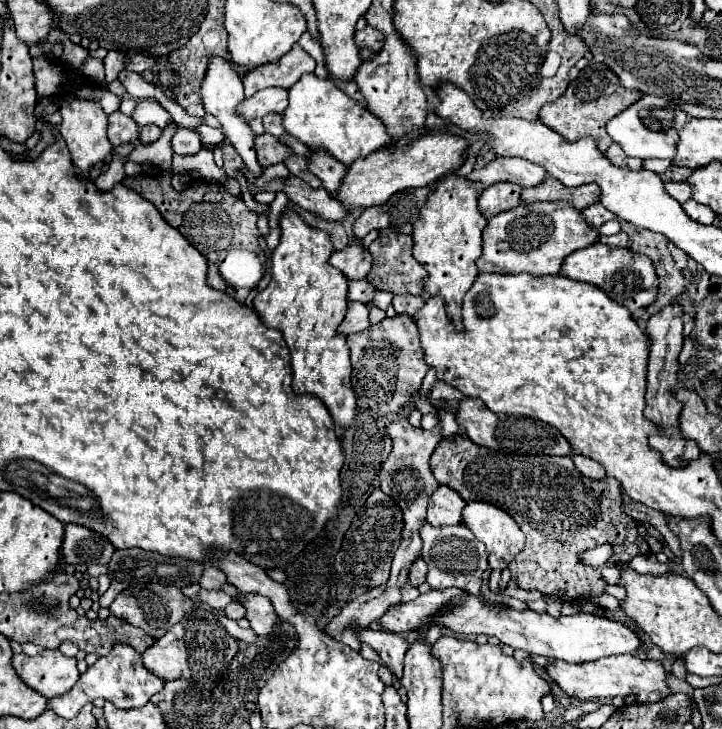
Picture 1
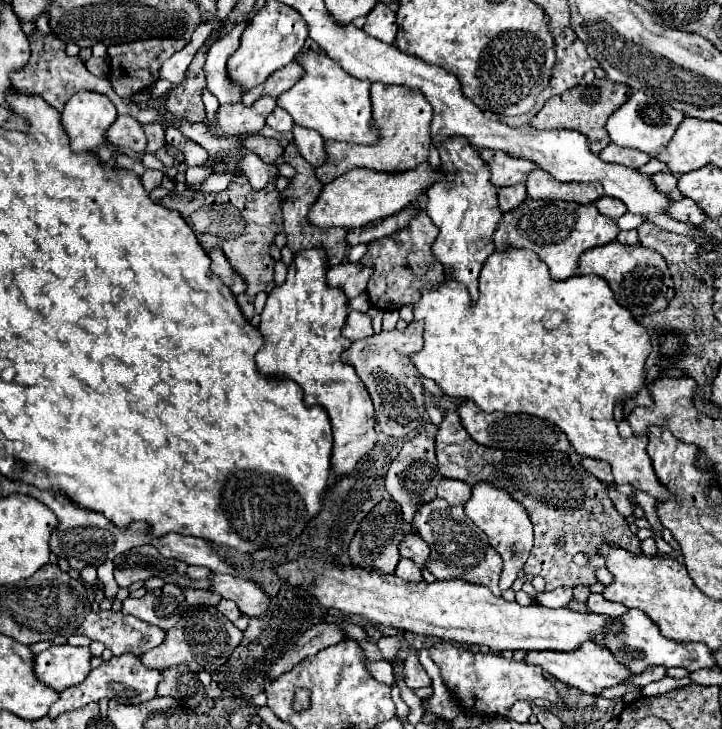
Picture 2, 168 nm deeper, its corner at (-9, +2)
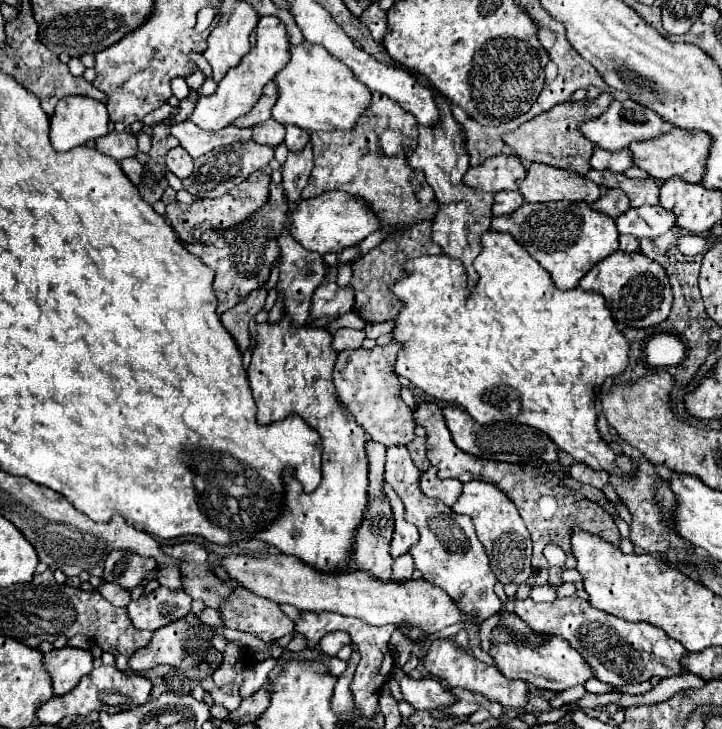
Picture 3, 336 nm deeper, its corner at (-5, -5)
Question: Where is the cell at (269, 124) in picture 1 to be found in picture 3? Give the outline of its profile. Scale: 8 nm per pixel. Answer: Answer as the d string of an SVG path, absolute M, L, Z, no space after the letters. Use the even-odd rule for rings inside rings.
M269 119L265 123L259 123L253 127L253 141L277 147L285 139L285 127L277 123L275 119Z

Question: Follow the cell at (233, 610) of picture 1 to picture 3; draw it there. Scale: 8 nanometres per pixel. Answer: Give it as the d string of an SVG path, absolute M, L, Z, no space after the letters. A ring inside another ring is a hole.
M207 607L207 609L199 615L199 619L201 619L203 623L211 625L211 627L225 627L223 621L221 621L221 617L219 617L219 611L217 611L217 609L209 609L209 607Z

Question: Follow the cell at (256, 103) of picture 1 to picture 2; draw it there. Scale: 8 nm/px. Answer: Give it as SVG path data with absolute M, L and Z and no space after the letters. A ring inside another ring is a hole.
M263 96L259 98L251 108L243 106L241 102L237 104L223 104L219 106L215 120L209 122L207 118L203 120L209 128L209 134L213 136L243 136L243 134L253 134L259 132L265 126L265 118L273 112L277 106L275 98Z

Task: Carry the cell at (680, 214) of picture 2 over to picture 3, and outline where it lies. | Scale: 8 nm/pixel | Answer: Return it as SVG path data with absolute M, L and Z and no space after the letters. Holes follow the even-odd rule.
M643 205L637 209L629 209L615 219L619 233L633 235L637 239L657 237L671 231L675 223L675 215L663 211L661 205Z

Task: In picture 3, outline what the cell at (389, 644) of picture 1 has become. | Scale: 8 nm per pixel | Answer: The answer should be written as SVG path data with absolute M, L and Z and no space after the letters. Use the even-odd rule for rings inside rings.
M395 669L391 677L399 683L403 699L409 701L415 709L433 711L455 701L453 695L445 691L437 679L413 679L405 675L401 669Z

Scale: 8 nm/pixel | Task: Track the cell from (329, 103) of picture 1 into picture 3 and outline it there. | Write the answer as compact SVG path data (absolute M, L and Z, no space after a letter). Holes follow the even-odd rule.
M303 43L291 47L291 61L275 75L279 99L273 107L273 119L283 125L297 125L313 131L351 131L371 105L371 91L351 73L347 65L333 59L323 45Z

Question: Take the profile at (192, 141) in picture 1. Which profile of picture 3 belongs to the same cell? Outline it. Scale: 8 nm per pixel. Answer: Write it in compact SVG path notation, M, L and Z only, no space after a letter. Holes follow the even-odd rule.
M175 147L167 153L167 169L171 173L175 173L179 179L185 179L193 173L193 159L187 155L187 151L183 151L183 147Z

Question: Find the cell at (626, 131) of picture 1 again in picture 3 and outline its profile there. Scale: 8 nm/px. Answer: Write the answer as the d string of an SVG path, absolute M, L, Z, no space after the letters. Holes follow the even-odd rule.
M623 99L623 101L615 101L609 105L609 109L597 117L591 119L587 123L581 125L583 135L593 141L597 147L607 149L607 151L621 151L621 149L629 149L631 143L639 143L639 141L647 141L647 139L657 139L657 135L665 135L667 131L671 131L673 127L669 123L663 123L663 119L659 119L659 115L655 115L655 111L651 111L649 107L643 107L639 103L635 103L633 99Z

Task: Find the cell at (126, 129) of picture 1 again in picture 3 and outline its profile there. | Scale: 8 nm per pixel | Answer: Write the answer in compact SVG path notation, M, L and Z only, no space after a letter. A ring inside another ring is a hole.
M111 131L105 137L99 137L97 151L113 157L115 161L135 157L137 155L137 137L127 131Z

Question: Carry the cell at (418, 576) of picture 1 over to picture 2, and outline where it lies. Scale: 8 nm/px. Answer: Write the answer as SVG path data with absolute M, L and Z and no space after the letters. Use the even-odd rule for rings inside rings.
M413 528L405 538L403 542L399 544L399 554L403 558L411 558L415 564L419 564L421 568L425 566L427 562L427 556L429 556L429 548L427 544L421 540L421 536L417 534L417 530Z

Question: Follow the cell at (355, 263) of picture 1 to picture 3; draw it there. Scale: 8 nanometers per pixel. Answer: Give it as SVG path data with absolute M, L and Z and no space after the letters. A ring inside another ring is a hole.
M323 283L311 299L311 317L319 319L323 315L343 315L353 311L355 295L351 295L351 285L339 287L337 283Z

